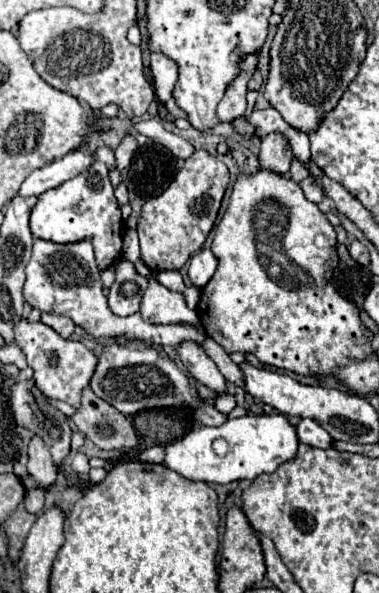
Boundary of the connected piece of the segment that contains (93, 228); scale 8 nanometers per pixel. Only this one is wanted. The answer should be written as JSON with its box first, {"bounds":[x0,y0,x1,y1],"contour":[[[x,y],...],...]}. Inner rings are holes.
{"bounds":[30,146,124,270],"contour":[[[100,146],[94,152],[94,164],[88,168],[88,172],[84,170],[76,178],[60,184],[58,188],[50,188],[44,194],[40,194],[30,214],[32,234],[36,238],[52,240],[58,244],[92,238],[96,262],[100,270],[106,270],[114,260],[122,256],[122,236],[124,236],[124,222],[114,198],[114,188],[110,184],[112,168],[116,168],[114,152],[108,146]]]}

